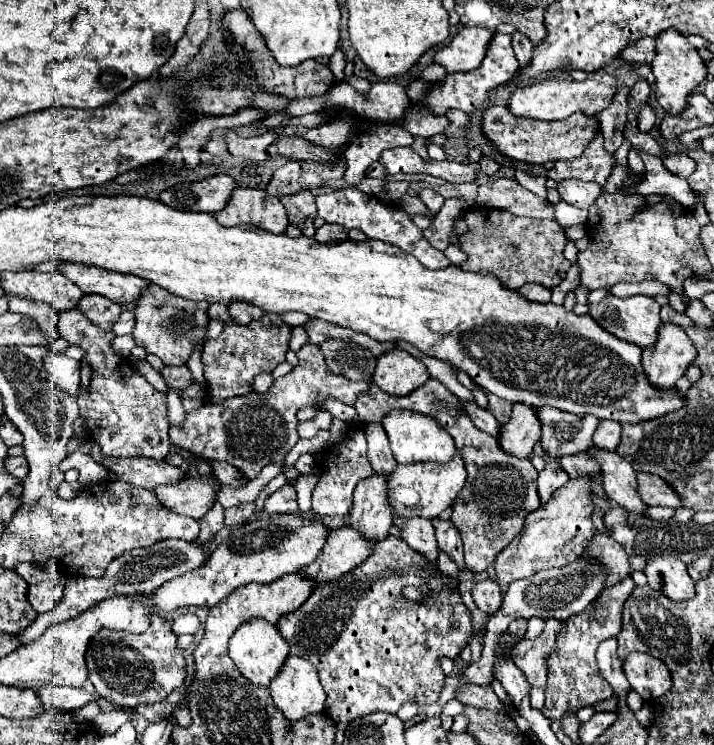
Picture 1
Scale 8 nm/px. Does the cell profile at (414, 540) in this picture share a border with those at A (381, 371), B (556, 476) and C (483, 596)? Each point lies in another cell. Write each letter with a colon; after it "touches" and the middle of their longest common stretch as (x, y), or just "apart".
A: apart
B: apart
C: apart

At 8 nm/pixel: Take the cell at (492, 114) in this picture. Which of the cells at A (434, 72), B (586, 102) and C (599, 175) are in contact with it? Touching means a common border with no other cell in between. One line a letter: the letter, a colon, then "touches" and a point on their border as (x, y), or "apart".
A: apart
B: touches (546, 120)
C: touches (581, 151)

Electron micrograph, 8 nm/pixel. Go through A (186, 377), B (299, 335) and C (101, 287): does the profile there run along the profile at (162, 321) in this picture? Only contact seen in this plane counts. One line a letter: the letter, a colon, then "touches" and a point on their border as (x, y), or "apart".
A: touches (175, 365)
B: apart
C: touches (142, 293)

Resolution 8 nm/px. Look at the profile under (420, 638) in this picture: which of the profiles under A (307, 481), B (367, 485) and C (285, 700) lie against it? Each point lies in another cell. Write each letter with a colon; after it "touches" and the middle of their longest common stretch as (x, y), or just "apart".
A: apart
B: touches (381, 539)
C: touches (318, 676)

